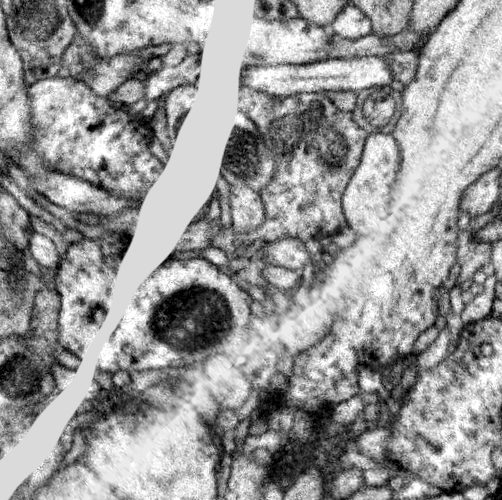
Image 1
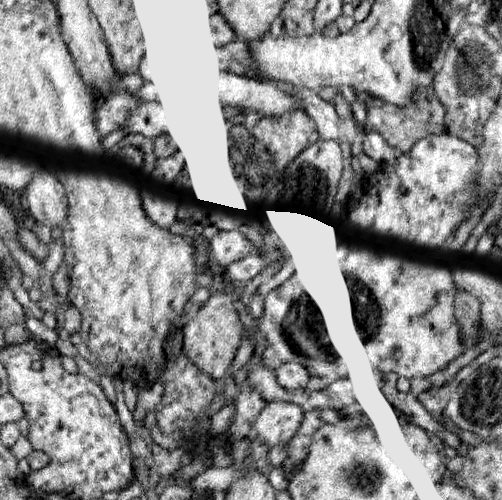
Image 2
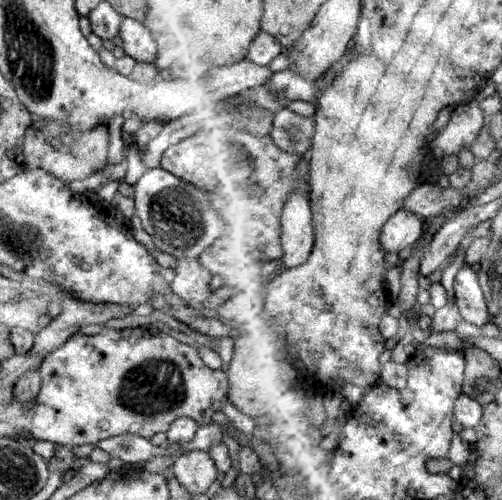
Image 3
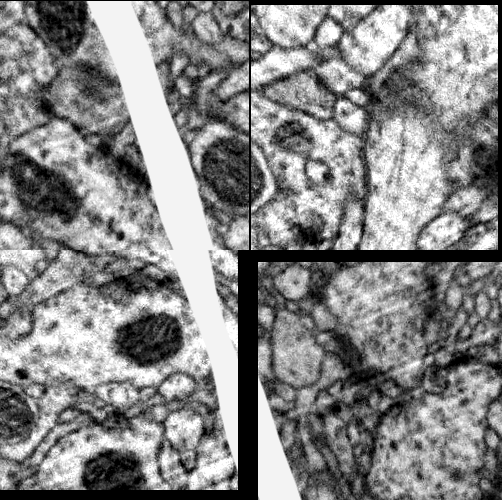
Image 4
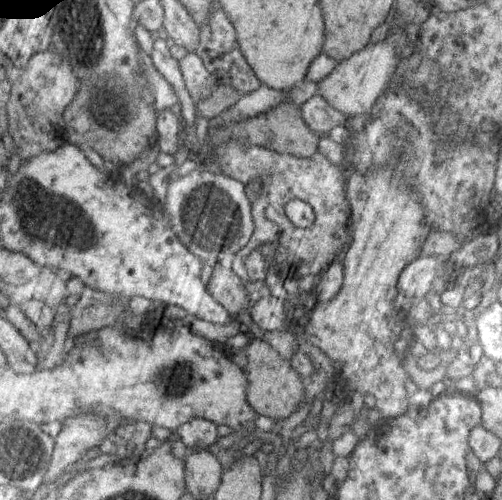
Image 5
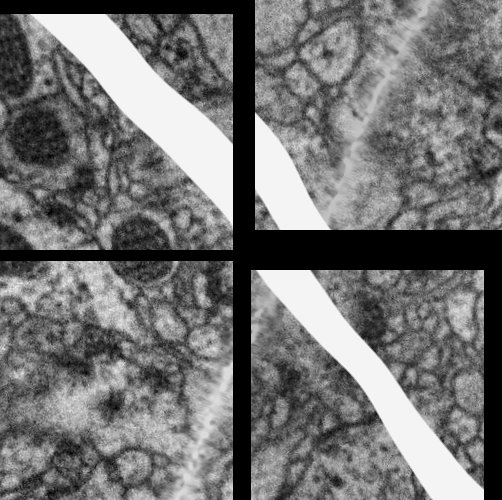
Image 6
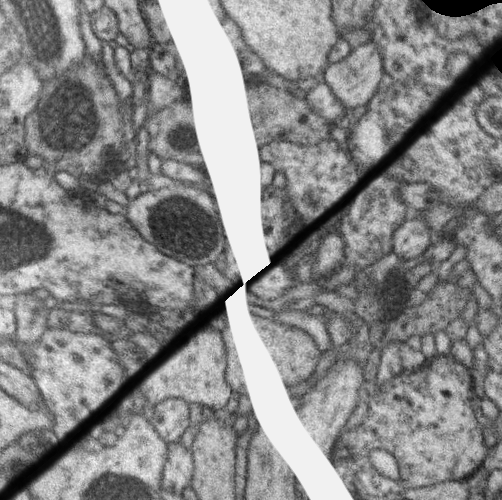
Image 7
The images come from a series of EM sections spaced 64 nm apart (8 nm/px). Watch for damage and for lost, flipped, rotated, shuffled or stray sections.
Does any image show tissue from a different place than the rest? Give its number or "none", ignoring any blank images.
none

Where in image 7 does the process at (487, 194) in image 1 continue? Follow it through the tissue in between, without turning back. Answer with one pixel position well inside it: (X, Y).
(414, 237)

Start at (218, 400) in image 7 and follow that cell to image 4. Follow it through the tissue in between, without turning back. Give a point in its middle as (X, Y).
(141, 335)

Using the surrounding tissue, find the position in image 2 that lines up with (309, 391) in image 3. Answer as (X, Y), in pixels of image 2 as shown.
(148, 375)

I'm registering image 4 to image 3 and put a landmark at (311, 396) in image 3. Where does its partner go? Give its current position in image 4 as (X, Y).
(356, 392)

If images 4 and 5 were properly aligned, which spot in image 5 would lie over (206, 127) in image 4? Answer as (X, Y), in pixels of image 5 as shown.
(185, 170)

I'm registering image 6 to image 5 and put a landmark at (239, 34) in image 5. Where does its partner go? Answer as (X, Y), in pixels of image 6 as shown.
(201, 34)

